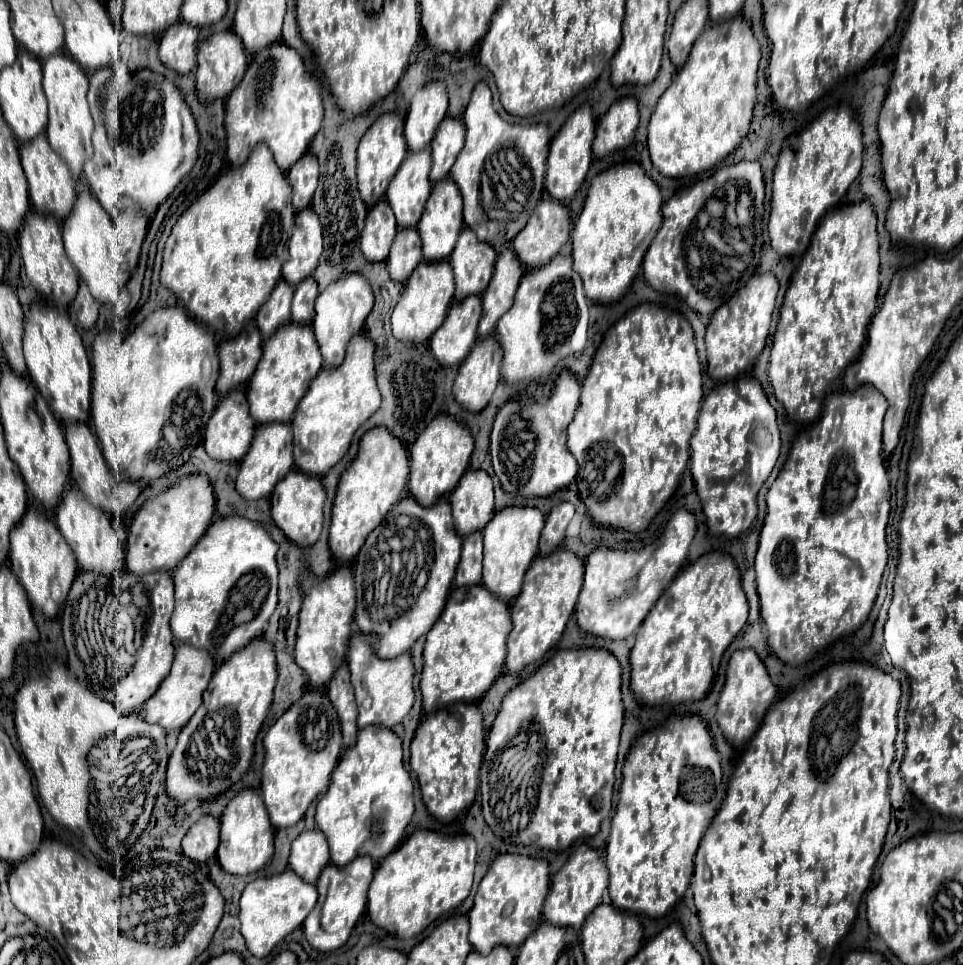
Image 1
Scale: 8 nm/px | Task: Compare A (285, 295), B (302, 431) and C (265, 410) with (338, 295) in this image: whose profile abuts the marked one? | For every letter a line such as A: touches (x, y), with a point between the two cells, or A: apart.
A: apart
B: touches (345, 353)
C: touches (317, 344)

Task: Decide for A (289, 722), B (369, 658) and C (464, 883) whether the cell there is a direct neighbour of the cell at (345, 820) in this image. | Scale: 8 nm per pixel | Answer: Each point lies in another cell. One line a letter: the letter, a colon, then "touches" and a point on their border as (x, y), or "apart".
A: touches (332, 772)
B: touches (376, 727)
C: touches (393, 851)

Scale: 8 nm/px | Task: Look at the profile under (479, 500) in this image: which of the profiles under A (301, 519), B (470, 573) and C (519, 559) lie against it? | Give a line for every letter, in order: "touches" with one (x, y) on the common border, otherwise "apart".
A: apart
B: touches (472, 533)
C: touches (489, 521)

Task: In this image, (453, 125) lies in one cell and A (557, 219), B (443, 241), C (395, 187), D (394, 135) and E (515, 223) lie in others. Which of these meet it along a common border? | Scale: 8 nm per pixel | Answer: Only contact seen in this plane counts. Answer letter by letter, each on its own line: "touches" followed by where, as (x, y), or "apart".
A: apart
B: touches (441, 179)
C: touches (431, 165)
D: apart
E: touches (462, 146)

